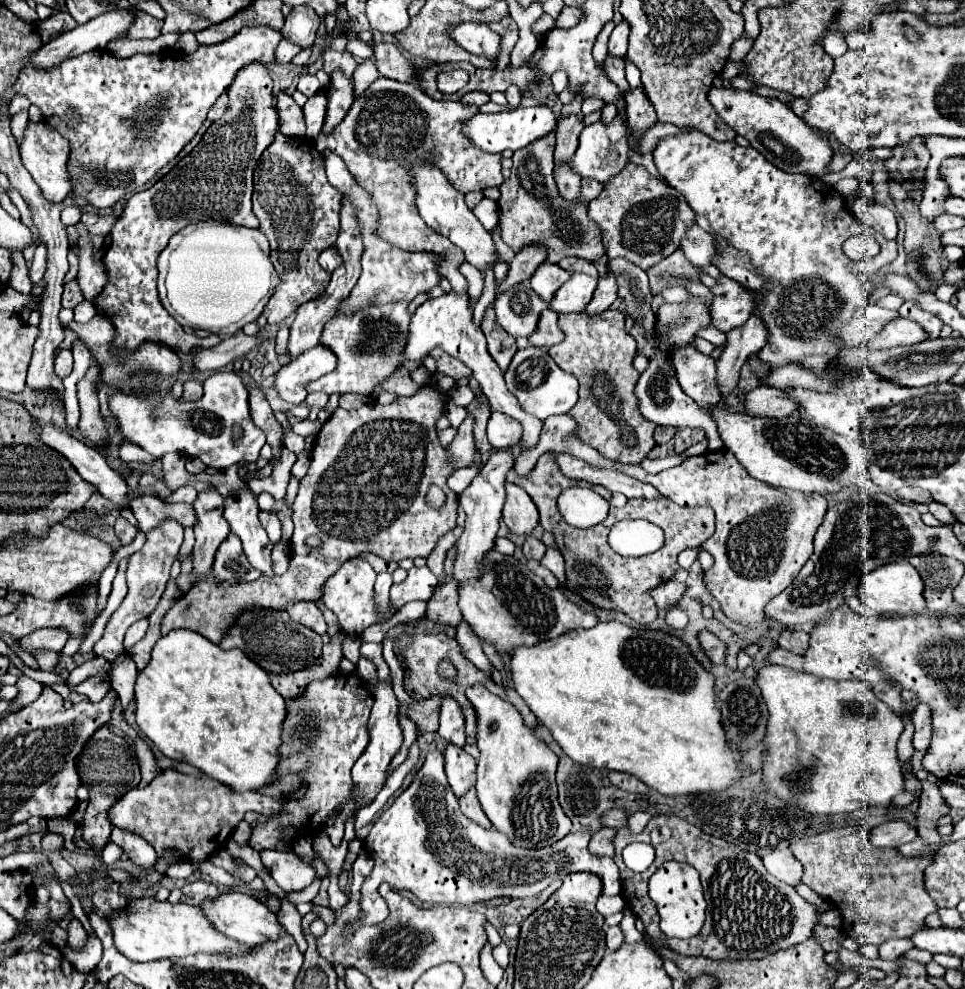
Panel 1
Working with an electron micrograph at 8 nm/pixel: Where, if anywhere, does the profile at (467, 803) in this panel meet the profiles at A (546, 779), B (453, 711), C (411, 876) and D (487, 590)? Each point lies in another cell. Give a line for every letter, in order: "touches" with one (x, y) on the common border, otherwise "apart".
A: touches (482, 808)
B: apart
C: touches (470, 818)
D: apart

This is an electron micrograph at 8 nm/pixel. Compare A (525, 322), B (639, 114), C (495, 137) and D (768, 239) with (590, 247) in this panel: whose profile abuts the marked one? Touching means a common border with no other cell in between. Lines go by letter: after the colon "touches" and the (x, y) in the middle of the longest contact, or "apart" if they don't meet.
A: apart
B: apart
C: touches (534, 140)
D: apart

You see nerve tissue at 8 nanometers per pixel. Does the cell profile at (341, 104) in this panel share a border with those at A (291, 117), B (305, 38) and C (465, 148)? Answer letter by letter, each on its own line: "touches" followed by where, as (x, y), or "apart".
A: apart
B: apart
C: touches (341, 119)

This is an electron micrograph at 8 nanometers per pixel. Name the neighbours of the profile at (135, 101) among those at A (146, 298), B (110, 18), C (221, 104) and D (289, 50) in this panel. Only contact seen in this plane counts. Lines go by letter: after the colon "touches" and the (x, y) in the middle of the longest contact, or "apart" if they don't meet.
A: touches (241, 67)
B: touches (65, 59)
C: touches (213, 104)
D: touches (275, 50)

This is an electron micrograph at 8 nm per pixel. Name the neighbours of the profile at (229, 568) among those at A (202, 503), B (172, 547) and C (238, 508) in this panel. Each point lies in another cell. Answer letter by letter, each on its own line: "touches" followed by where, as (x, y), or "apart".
A: touches (217, 549)
B: apart
C: touches (245, 554)

